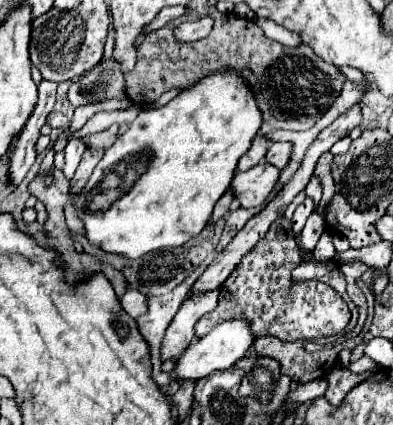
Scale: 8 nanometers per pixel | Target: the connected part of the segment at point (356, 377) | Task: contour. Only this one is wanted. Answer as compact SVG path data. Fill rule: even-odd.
M334 368L328 374L328 390L326 390L326 400L332 406L340 406L346 392L352 390L356 384L360 384L366 376L372 376L376 372L362 372L362 374L352 374L350 370L342 370L342 368Z

